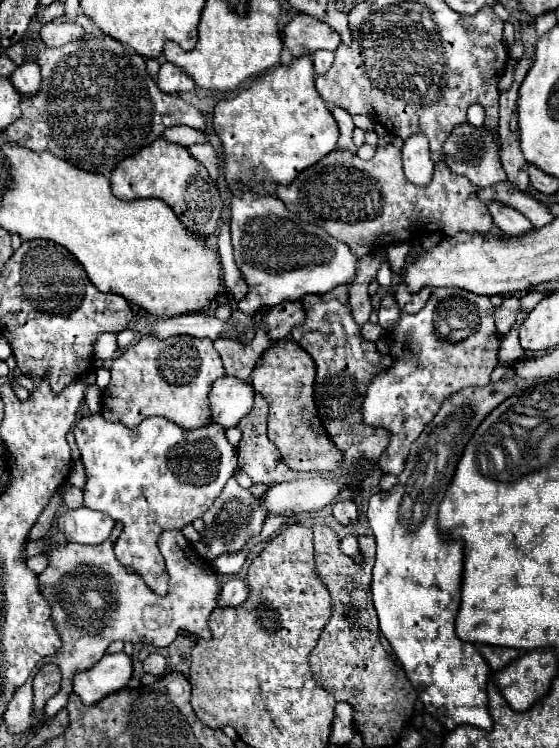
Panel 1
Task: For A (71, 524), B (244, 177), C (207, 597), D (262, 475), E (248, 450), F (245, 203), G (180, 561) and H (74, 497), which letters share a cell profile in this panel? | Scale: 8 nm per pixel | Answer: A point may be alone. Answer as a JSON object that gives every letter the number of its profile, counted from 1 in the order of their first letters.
{"A":1,"B":2,"C":3,"D":4,"E":4,"F":5,"G":3,"H":6}

